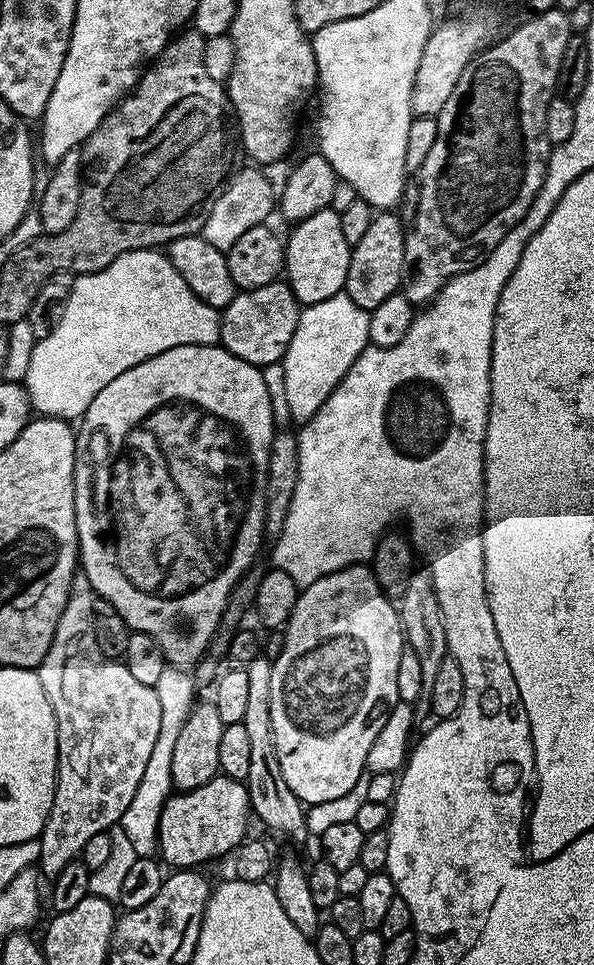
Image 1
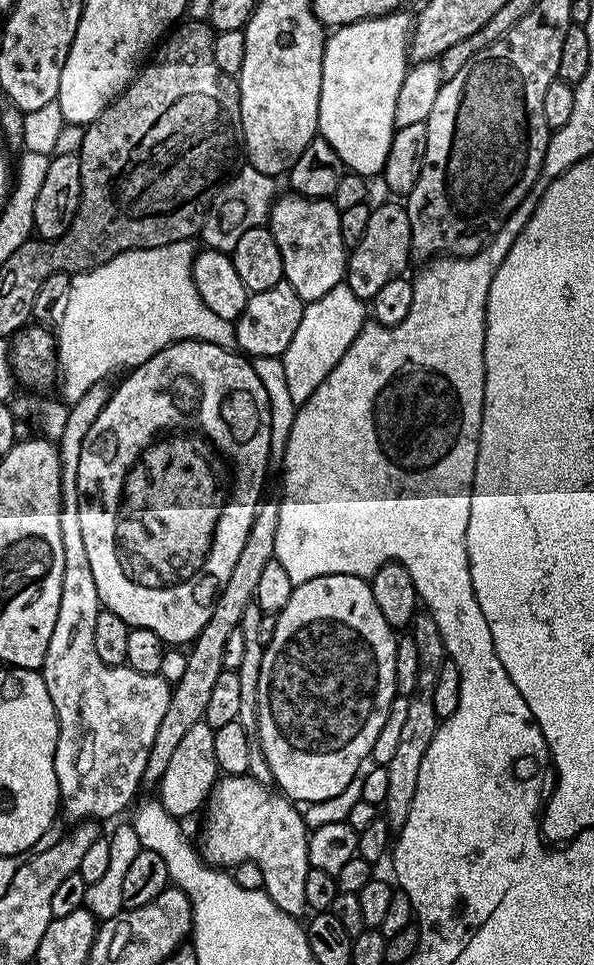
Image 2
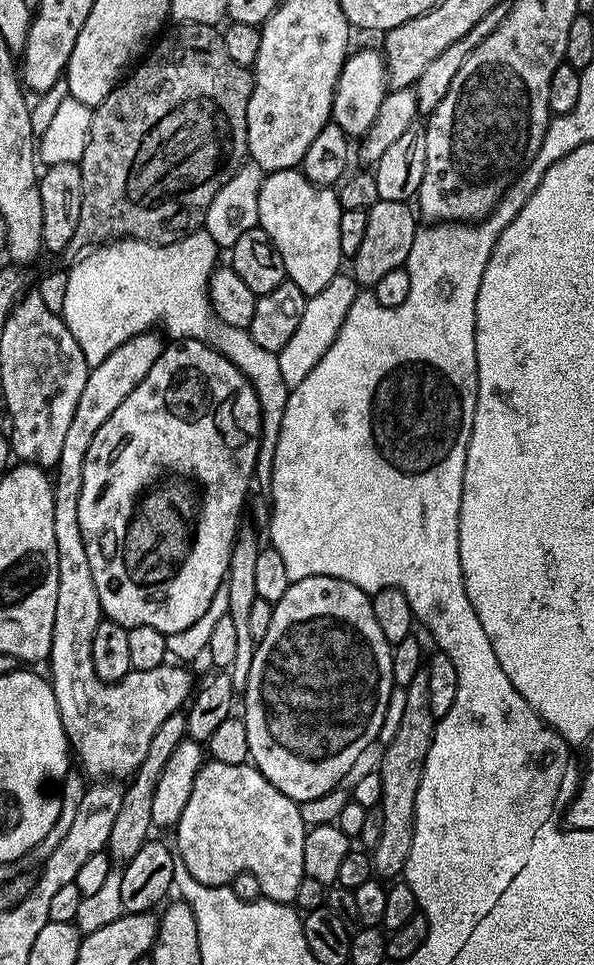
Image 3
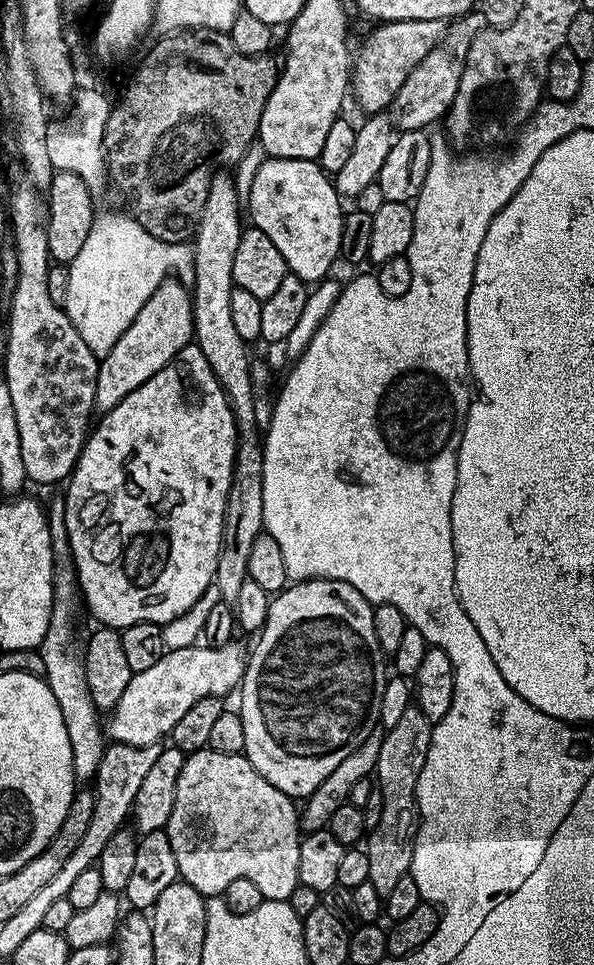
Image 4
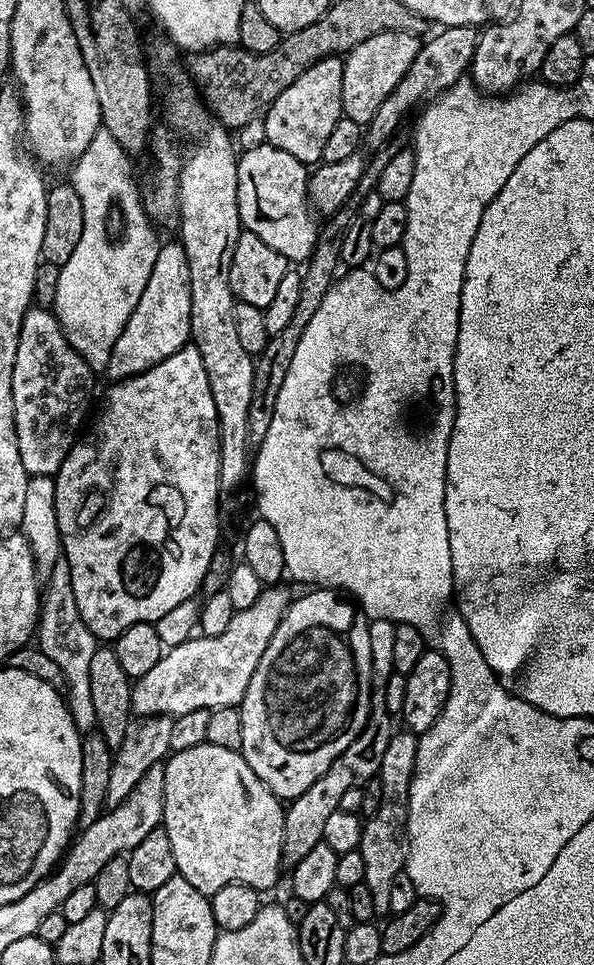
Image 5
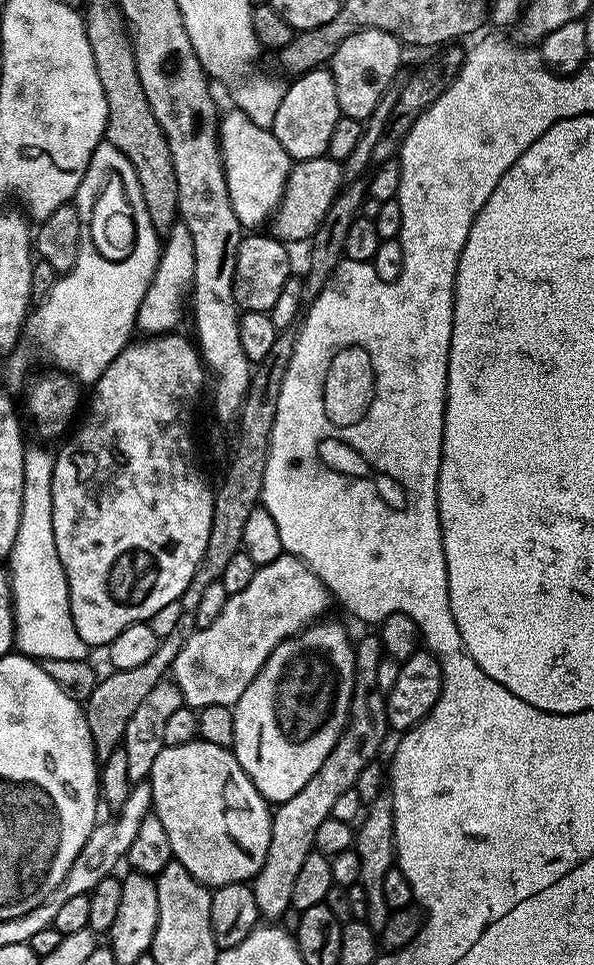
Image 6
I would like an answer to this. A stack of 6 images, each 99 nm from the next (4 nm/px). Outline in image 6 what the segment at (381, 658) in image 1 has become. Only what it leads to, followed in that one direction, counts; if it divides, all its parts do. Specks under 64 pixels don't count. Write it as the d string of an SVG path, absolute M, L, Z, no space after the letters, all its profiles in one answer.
M321 619L319 622L310 625L309 628L303 628L297 636L292 636L280 643L272 651L270 658L266 658L262 670L258 670L258 674L252 679L250 686L246 686L246 690L242 690L238 702L232 708L234 714L234 742L231 749L235 752L242 770L246 770L246 774L252 779L257 790L262 793L265 800L276 806L294 798L294 794L298 794L298 790L302 790L302 786L306 786L306 782L310 782L310 778L314 778L314 774L318 774L322 762L326 762L326 754L330 754L330 750L334 750L338 738L348 726L348 711L352 705L354 678L356 677L356 646L353 637L348 637L347 630L338 621L328 619Z

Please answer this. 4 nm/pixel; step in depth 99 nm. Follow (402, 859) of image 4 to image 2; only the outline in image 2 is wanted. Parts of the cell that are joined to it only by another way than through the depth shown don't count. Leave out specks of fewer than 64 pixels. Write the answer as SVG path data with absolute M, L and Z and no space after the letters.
M421 611L410 625L410 634L414 638L414 646L418 646L418 682L411 696L407 697L406 723L402 726L394 758L390 758L386 765L390 774L390 786L386 789L382 812L392 830L402 827L410 814L410 806L418 790L418 770L422 766L422 758L426 758L426 750L430 750L430 742L434 742L434 734L441 721L434 714L434 682L438 678L438 670L442 670L446 653L442 634L438 634L438 622L434 622L428 611Z

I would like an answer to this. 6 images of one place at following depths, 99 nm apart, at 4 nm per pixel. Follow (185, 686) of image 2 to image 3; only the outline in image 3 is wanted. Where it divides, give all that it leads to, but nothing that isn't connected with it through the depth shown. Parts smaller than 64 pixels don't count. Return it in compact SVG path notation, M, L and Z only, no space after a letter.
M178 711L170 714L170 718L166 718L166 722L162 722L162 726L158 726L154 738L150 738L150 747L146 750L146 758L142 758L142 762L127 781L122 794L122 806L118 809L114 826L110 830L106 851L117 865L128 864L130 858L134 858L134 854L138 854L138 850L142 850L144 843L153 835L154 790L158 790L158 778L162 778L162 770L166 766L166 762L170 762L170 754L174 754L178 742L185 740L187 735L188 717L183 711Z

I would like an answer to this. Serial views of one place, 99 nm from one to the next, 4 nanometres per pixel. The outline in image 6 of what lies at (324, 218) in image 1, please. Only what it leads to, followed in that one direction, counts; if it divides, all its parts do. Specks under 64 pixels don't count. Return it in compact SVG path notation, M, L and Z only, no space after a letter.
M231 111L219 117L226 190L230 190L230 206L234 206L241 229L256 230L259 224L267 225L276 213L294 161L282 150L282 142L274 138L271 128L254 126L244 112Z

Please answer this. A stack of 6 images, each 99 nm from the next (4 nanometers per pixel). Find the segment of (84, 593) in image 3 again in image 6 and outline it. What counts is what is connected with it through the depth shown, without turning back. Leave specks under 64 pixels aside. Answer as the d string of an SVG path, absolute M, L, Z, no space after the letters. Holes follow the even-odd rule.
M177 222L163 237L160 261L154 270L154 278L142 298L142 306L136 315L136 328L144 334L168 334L186 312L186 301L190 296L194 278L194 238L182 222ZM285 554L259 565L254 578L250 578L250 586L229 596L222 614L210 626L197 628L174 658L170 676L180 687L185 705L197 710L215 704L236 705L242 690L250 686L272 651L303 628L317 623L333 600L318 574L311 572L299 556Z

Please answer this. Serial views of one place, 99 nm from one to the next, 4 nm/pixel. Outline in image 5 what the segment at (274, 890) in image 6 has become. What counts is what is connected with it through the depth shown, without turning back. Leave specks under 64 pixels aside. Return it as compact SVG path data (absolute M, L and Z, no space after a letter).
M372 618L368 621L368 629L370 630L370 666L372 667L372 705L370 714L366 718L366 726L362 734L358 734L358 738L354 738L354 742L350 742L350 746L346 746L346 750L342 750L338 758L334 758L330 770L326 770L326 774L322 774L322 778L318 778L318 782L314 782L310 790L295 796L285 807L284 833L282 834L285 865L291 866L302 862L302 857L313 846L318 846L322 842L324 825L330 819L330 814L334 814L334 810L338 808L342 794L351 787L363 786L369 780L379 777L382 758L386 755L386 746L390 746L390 738L394 731L394 725L392 725L394 714L386 710L386 682L394 666L396 624L391 620Z

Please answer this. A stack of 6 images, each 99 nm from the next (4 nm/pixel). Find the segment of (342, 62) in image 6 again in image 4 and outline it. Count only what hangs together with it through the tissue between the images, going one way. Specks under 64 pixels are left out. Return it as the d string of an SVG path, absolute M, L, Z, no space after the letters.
M390 20L381 23L368 36L360 48L360 57L355 57L350 72L350 92L365 108L365 113L380 114L391 105L394 94L406 82L410 70L426 58L426 54L443 38L446 31L442 20Z

